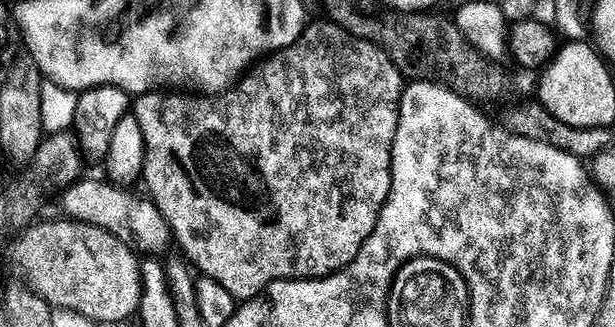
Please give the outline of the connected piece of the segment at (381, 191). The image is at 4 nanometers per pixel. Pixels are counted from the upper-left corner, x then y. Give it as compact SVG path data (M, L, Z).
M325 21L325 23L309 22L305 26L303 33L298 37L298 41L289 47L283 47L281 51L275 52L263 60L259 65L253 66L241 78L240 82L230 91L225 91L223 95L202 95L199 93L169 93L164 89L149 91L147 95L141 95L135 100L134 114L138 125L142 125L142 137L146 141L146 153L144 155L144 174L142 176L143 186L148 186L147 194L155 203L157 209L164 216L165 222L171 228L173 236L180 241L180 247L184 250L184 255L200 270L201 276L208 276L220 283L222 289L232 295L233 300L247 301L255 299L256 296L266 291L270 284L277 283L279 279L327 279L329 275L335 275L352 266L353 261L358 257L362 245L372 236L374 229L380 220L382 209L392 192L392 165L394 156L394 141L402 131L402 100L406 90L406 80L404 74L397 69L394 61L379 45L372 43L368 39L361 39L360 36L352 34L339 23Z

